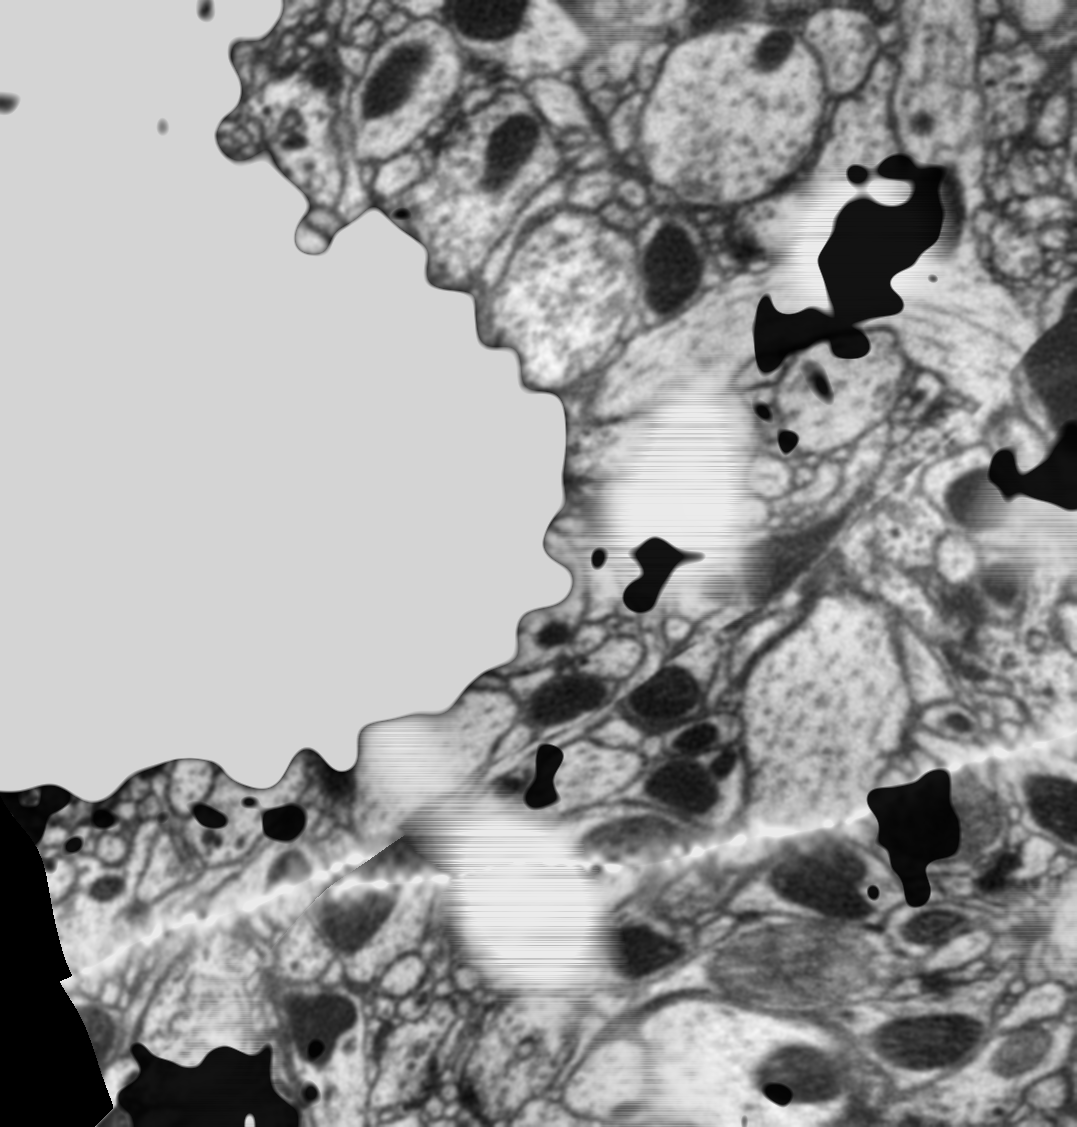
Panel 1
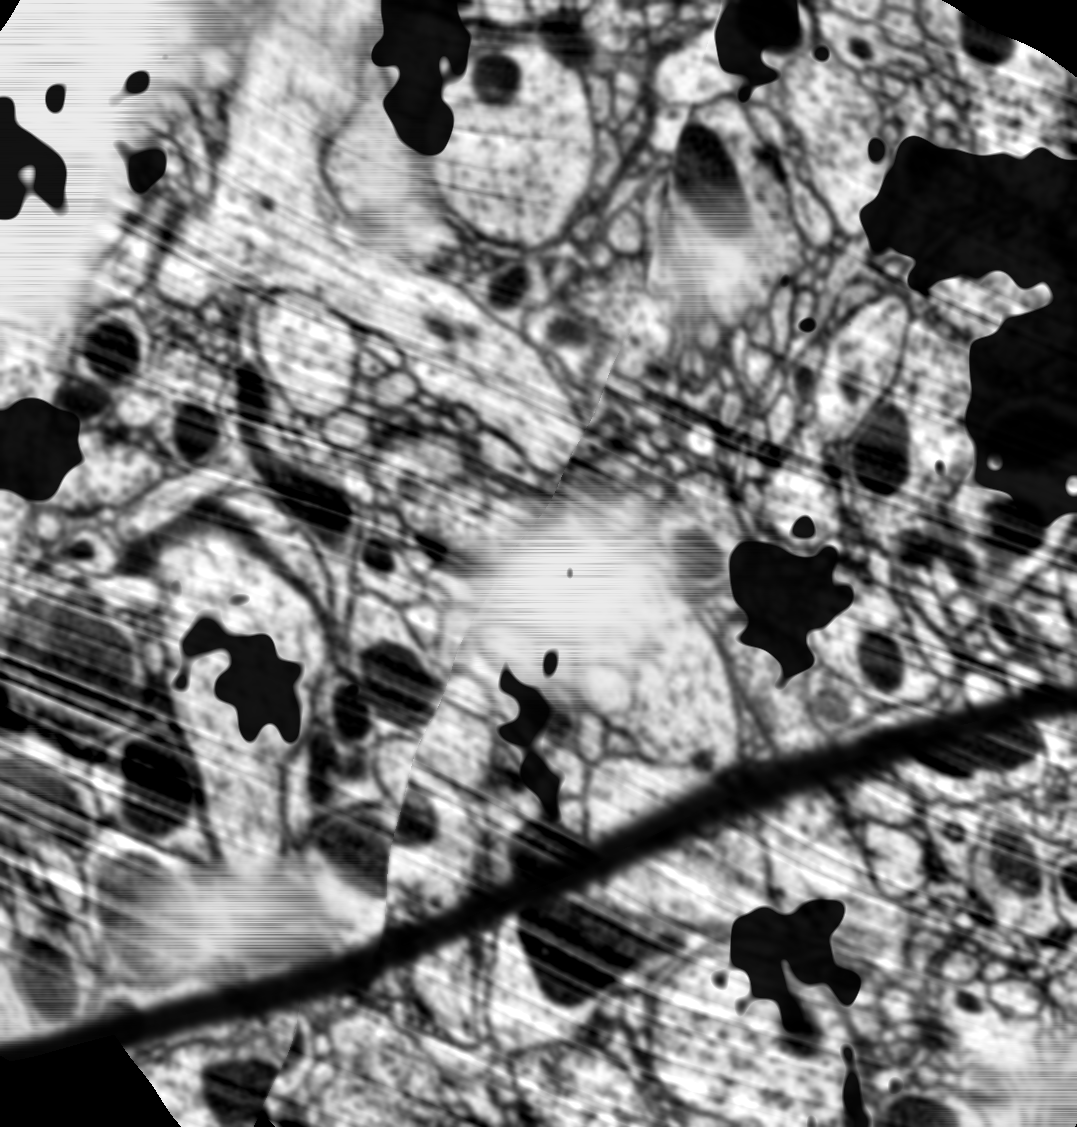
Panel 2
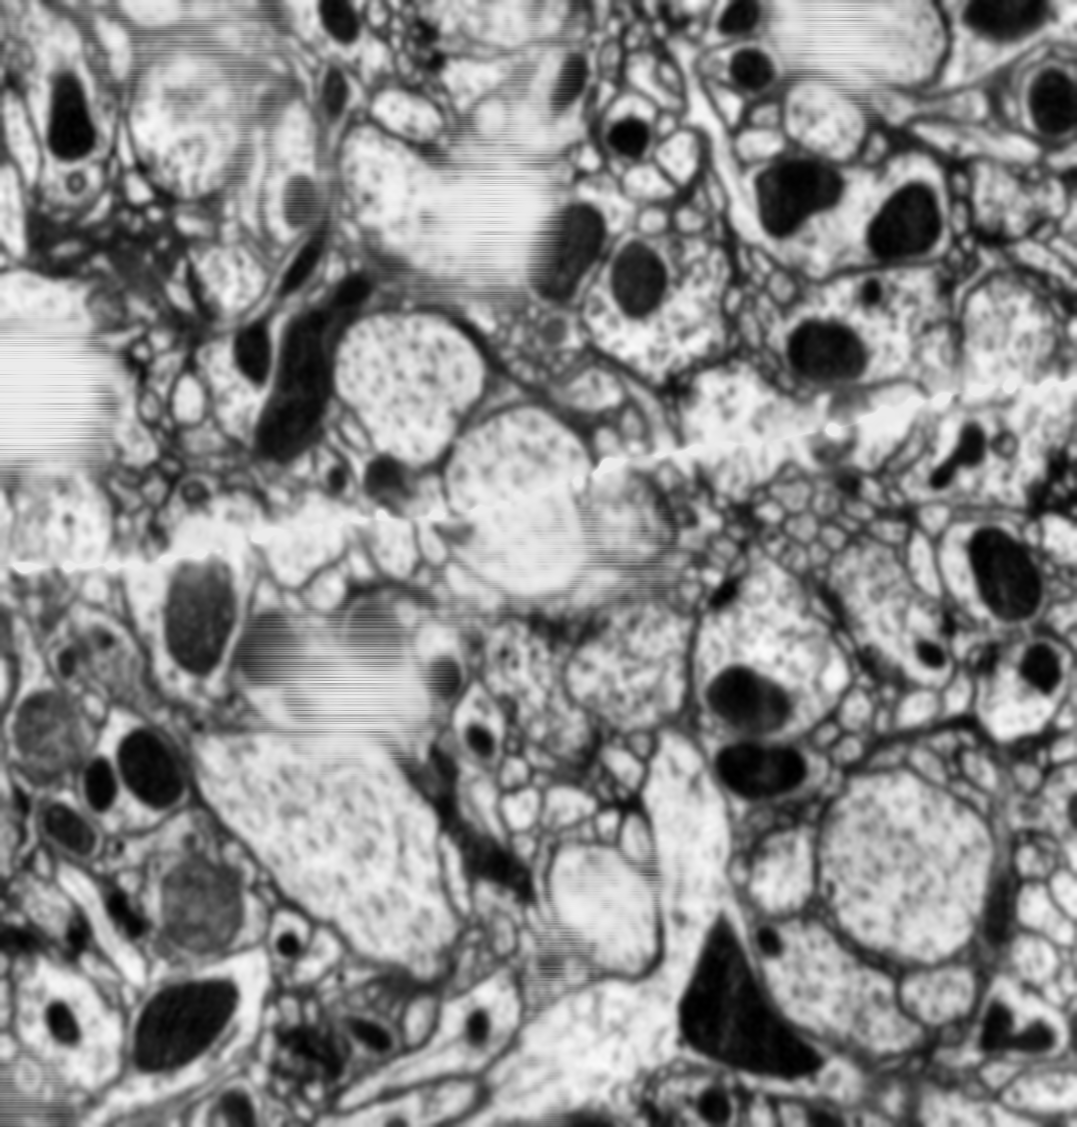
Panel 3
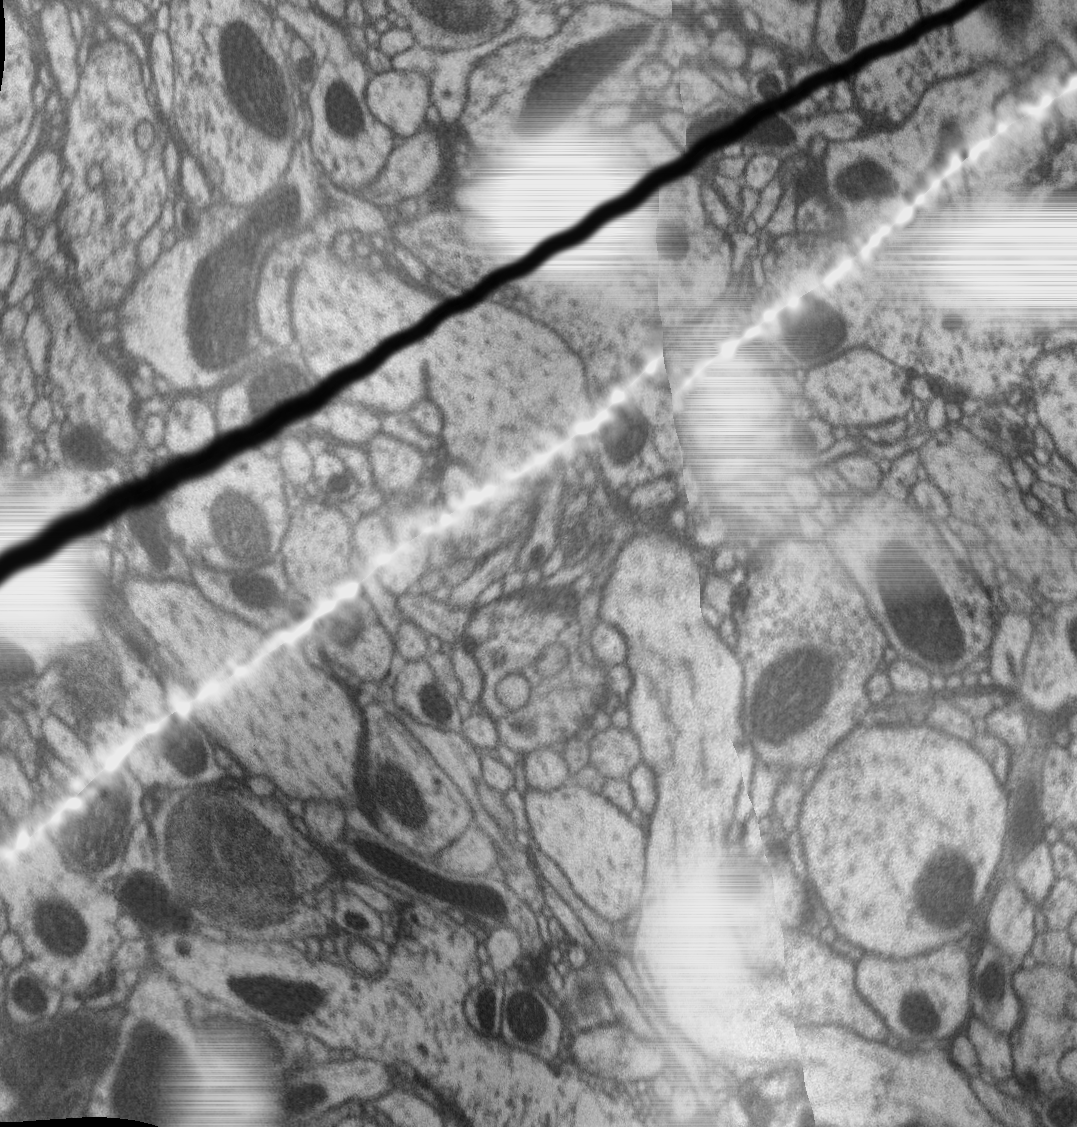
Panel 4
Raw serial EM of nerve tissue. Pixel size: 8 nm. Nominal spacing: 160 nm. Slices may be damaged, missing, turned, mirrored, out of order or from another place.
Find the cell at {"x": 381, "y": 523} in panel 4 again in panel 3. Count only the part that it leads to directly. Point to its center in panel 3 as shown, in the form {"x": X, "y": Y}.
{"x": 327, "y": 591}

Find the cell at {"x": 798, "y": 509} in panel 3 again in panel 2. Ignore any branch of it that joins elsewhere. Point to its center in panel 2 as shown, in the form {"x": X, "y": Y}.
{"x": 781, "y": 420}

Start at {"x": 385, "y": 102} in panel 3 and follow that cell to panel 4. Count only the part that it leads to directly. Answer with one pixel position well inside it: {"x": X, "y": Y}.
{"x": 397, "y": 101}

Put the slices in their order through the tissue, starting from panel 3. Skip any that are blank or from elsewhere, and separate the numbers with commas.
3, 1, 2, 4

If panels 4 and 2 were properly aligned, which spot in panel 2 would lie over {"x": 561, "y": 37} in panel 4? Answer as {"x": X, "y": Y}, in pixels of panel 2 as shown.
{"x": 1013, "y": 777}

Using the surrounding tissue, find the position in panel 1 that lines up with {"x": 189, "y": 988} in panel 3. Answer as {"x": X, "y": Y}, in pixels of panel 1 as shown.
{"x": 1027, "y": 815}

